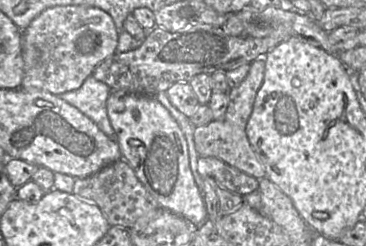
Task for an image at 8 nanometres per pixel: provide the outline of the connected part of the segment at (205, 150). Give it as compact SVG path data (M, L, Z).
M263 58L253 61L246 78L229 90L229 103L224 118L212 120L204 126L196 126L194 130L194 145L199 156L216 157L258 180L266 178L266 171L250 145L246 125L253 110L256 94L264 80L264 70Z

